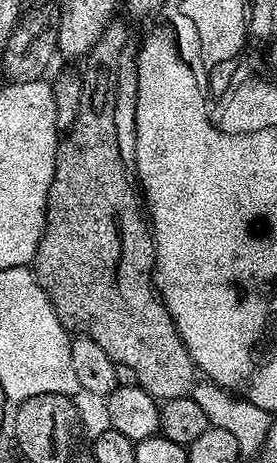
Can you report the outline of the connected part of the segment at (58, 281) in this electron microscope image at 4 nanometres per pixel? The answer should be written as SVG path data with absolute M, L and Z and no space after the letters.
M112 20L101 32L97 44L93 44L93 48L85 56L87 67L81 70L83 80L81 108L77 108L77 120L73 120L73 124L59 139L59 147L57 148L57 156L55 157L55 171L53 172L53 180L51 181L49 196L47 197L47 223L45 224L43 235L39 241L39 247L35 253L33 269L37 280L41 284L41 288L45 288L45 292L49 296L49 300L61 320L61 324L67 331L97 340L97 344L101 344L101 348L105 348L105 352L111 359L116 363L126 364L137 372L137 376L139 377L138 385L142 390L152 394L156 400L168 402L174 398L186 398L190 395L197 381L197 367L195 361L189 356L189 352L185 348L185 344L173 324L173 316L169 316L169 312L165 308L163 297L160 296L158 290L155 288L155 280L153 277L155 268L155 239L151 236L148 219L141 209L140 191L137 189L136 183L129 173L128 163L127 166L123 163L123 150L119 147L119 126L115 123L115 105L119 102L119 53L126 46L126 28L119 23L119 20Z

